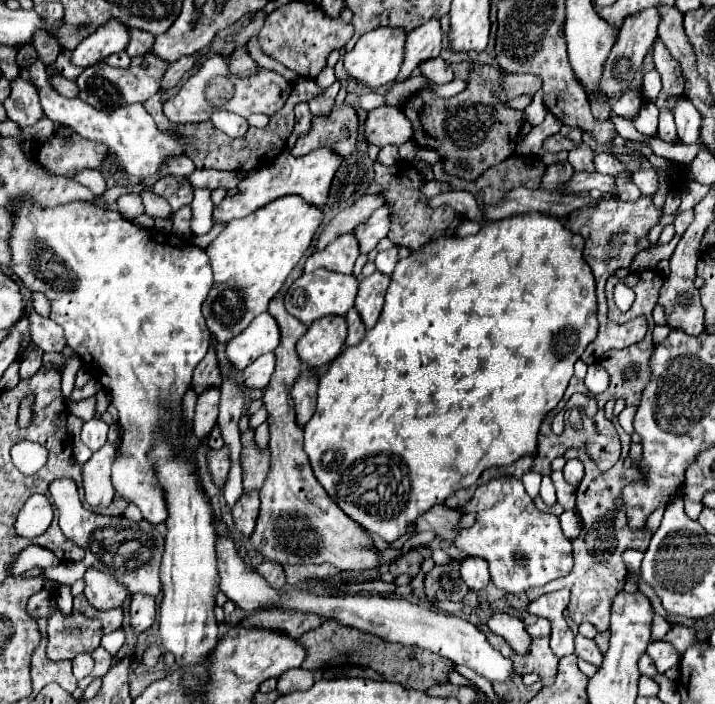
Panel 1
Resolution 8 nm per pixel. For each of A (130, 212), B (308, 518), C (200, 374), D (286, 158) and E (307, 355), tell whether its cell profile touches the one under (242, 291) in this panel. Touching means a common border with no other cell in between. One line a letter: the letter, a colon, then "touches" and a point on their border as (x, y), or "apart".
A: apart
B: touches (268, 304)
C: touches (214, 337)
D: touches (276, 199)
E: apart

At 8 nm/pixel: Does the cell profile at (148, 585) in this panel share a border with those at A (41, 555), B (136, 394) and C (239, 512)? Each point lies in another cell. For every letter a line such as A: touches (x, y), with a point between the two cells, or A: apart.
A: touches (51, 566)
B: touches (149, 522)
C: apart

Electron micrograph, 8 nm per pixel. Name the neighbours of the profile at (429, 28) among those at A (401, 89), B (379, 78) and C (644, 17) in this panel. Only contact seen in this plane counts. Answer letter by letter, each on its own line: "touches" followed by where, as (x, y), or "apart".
A: touches (404, 79)
B: touches (404, 56)
C: apart

